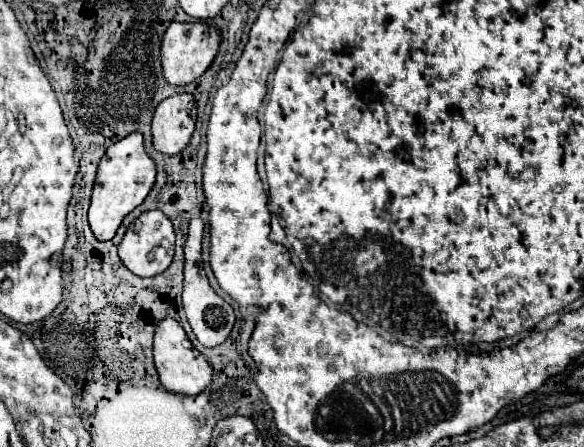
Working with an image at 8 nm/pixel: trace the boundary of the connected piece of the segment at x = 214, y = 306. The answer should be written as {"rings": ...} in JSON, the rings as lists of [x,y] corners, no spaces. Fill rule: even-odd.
{"rings":[[[192,219],[190,221],[190,231],[188,231],[188,241],[184,245],[186,253],[186,265],[184,265],[184,291],[182,291],[182,305],[188,317],[188,323],[196,335],[196,339],[204,347],[216,347],[226,341],[234,327],[234,309],[230,303],[226,303],[216,291],[210,287],[208,277],[204,273],[204,263],[202,263],[202,235],[204,235],[204,221],[202,219]]]}

